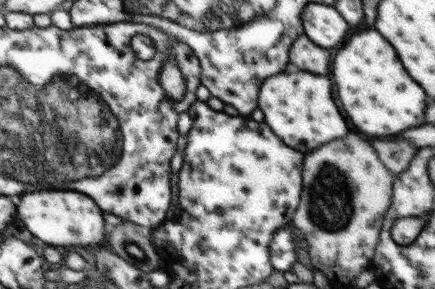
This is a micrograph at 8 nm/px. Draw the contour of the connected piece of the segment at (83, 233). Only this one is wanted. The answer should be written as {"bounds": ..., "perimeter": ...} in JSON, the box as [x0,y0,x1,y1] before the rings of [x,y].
{"bounds":[17,191,106,247],"perimeter":[[[40,191],[20,195],[17,213],[39,246],[81,247],[100,246],[106,239],[106,225],[101,206],[85,193],[74,191]]]}

